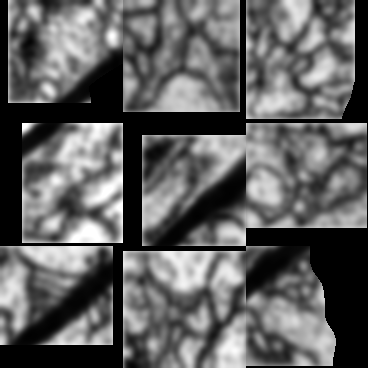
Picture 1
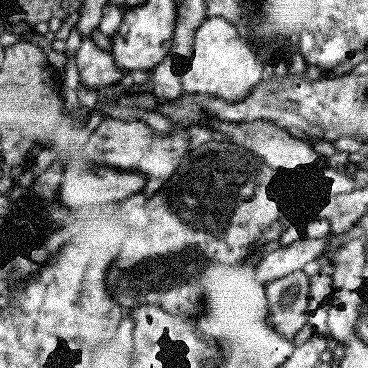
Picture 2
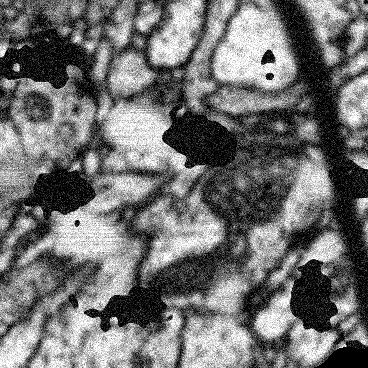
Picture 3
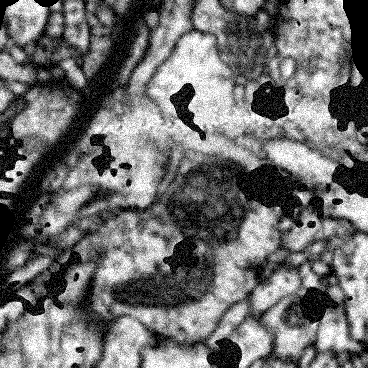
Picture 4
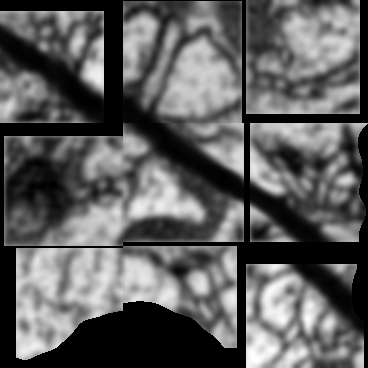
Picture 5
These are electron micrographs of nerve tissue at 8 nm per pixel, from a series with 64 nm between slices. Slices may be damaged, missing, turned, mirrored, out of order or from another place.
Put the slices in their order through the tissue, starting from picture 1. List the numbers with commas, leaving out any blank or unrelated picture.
1, 4, 3, 2, 5

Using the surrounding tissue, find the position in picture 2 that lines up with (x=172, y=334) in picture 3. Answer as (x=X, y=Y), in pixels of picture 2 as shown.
(x=124, y=336)

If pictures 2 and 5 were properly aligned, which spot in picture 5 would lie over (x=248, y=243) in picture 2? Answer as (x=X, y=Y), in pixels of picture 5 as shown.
(x=239, y=226)

